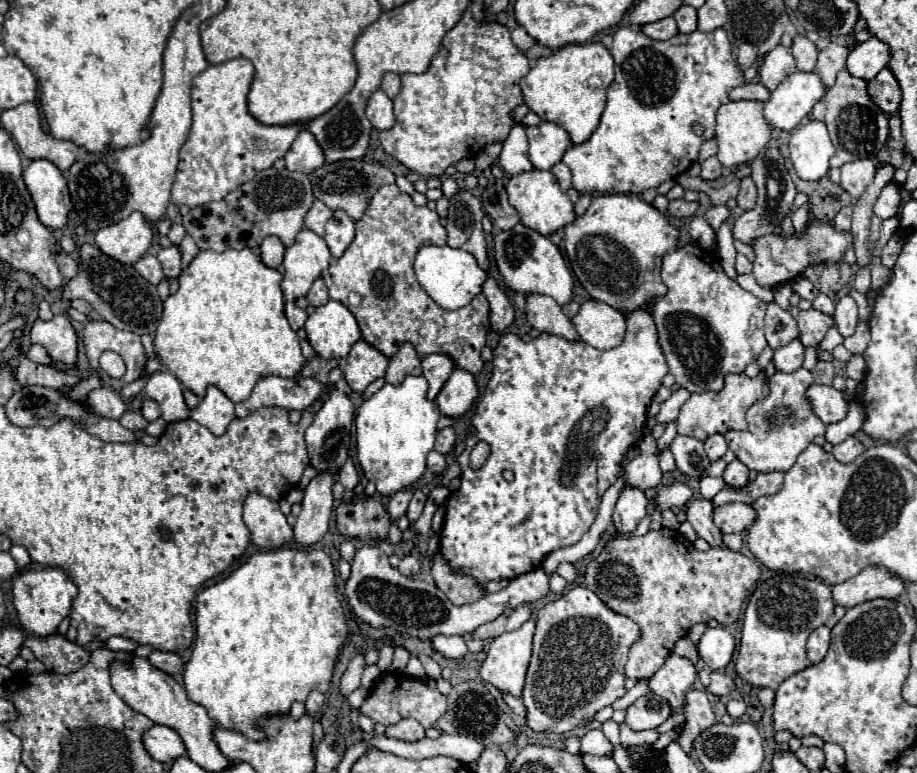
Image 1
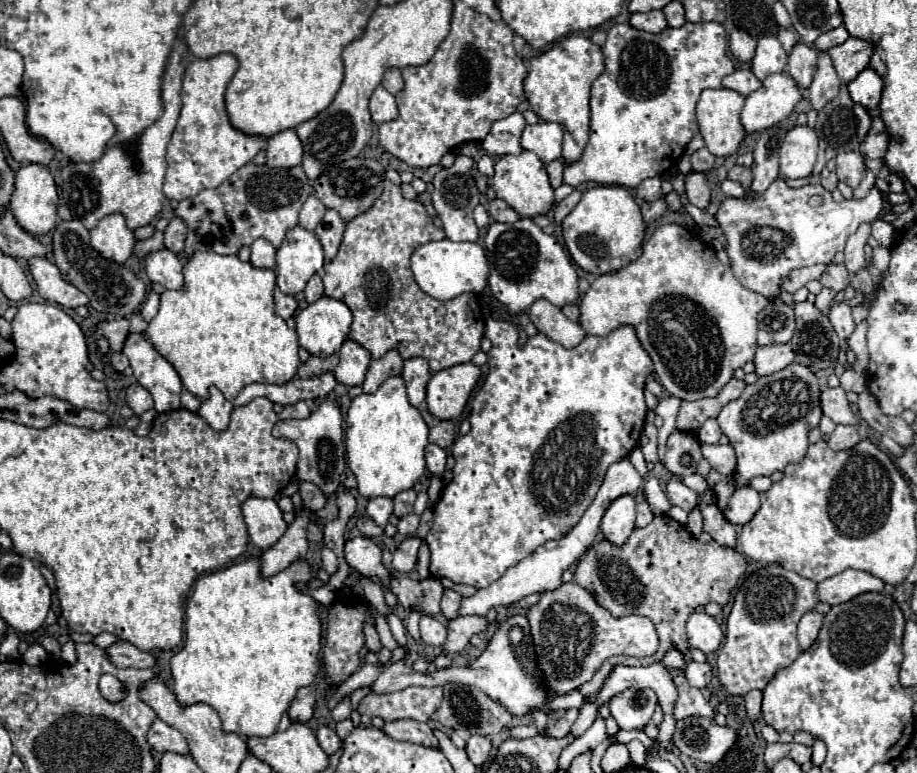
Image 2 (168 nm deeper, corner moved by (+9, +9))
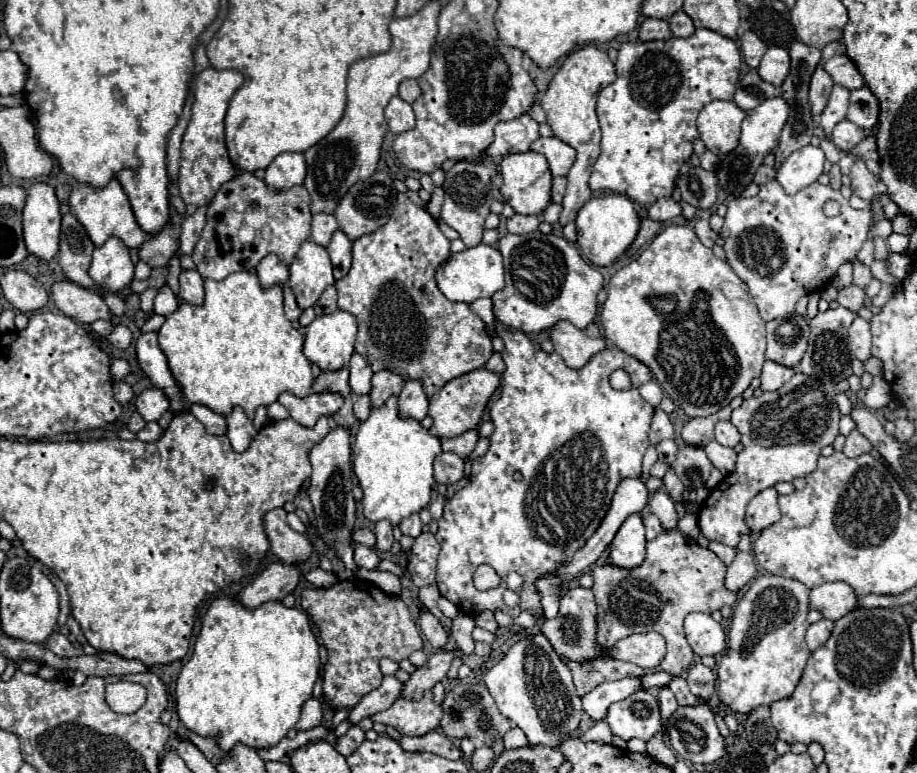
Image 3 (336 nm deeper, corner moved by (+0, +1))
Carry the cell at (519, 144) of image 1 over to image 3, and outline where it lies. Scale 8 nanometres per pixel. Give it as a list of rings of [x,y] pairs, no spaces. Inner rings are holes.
[[[529,115],[501,121],[495,127],[495,141],[487,147],[487,155],[505,157],[511,153],[527,153],[535,139],[539,139],[539,123]]]

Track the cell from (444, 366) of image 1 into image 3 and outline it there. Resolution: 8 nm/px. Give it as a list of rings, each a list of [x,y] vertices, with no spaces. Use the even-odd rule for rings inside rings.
[[[419,379],[405,381],[405,387],[399,393],[399,415],[421,421],[427,415],[427,407],[429,399],[423,391],[423,383]]]

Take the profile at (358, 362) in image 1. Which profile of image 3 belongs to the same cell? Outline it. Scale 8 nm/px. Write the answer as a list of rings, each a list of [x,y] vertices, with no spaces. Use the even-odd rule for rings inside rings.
[[[353,353],[349,385],[351,385],[351,391],[355,395],[367,395],[371,391],[371,375],[373,375],[371,363],[363,355]]]

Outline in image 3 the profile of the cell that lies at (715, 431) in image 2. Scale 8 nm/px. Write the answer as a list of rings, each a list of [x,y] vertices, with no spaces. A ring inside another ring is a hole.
[[[719,421],[715,425],[715,441],[725,447],[735,447],[739,443],[739,431],[729,421]]]

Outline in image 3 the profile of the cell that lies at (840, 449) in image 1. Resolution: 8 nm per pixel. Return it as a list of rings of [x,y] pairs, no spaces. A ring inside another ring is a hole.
[[[853,429],[853,431],[847,435],[843,453],[845,453],[847,457],[859,457],[861,453],[867,453],[867,451],[871,451],[871,443],[869,443],[859,431]]]

